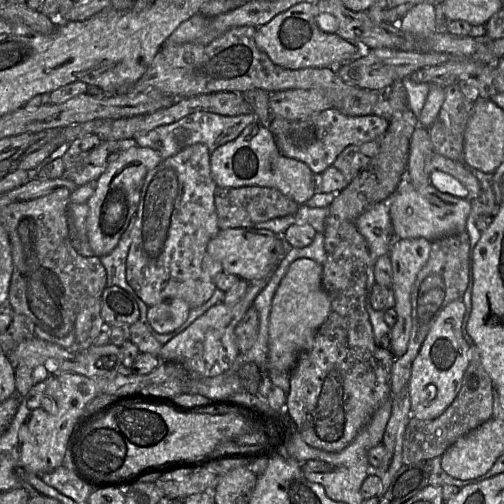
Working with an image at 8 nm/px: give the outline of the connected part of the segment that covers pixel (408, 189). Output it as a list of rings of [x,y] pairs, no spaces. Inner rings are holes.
[[[406,177],[401,181],[396,191],[387,199],[394,238],[425,238],[432,242],[447,235],[466,231],[466,221],[471,211],[470,202],[464,198],[448,193],[442,193],[429,184],[425,188],[415,188]]]

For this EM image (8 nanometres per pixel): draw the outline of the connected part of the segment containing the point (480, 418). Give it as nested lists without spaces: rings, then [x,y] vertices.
[[[478,347],[469,348],[469,364],[462,379],[462,386],[455,400],[436,419],[424,421],[411,417],[405,429],[402,462],[417,463],[441,457],[460,437],[478,428],[492,418],[493,382],[485,371]]]

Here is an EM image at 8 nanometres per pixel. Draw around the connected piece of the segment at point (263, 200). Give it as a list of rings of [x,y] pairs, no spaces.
[[[262,186],[219,187],[214,192],[218,226],[220,230],[239,227],[253,227],[258,222],[265,222],[294,214],[299,204],[285,196],[279,190]]]

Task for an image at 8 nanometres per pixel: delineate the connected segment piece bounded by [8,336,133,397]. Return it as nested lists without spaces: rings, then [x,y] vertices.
[[[34,336],[33,338],[22,341],[9,355],[16,382],[16,397],[24,397],[38,383],[45,381],[49,376],[59,376],[62,373],[74,373],[89,378],[115,377],[119,373],[122,375],[132,374],[132,370],[126,369],[122,365],[123,355],[115,345],[108,344],[105,346],[92,345],[83,351],[69,351],[56,344],[48,343]]]

